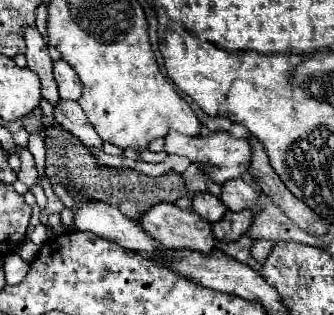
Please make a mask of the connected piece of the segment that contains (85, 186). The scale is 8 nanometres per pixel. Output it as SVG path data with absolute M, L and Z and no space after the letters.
M35 108L21 120L23 128L33 134L33 132L43 132L45 130L45 150L47 150L47 178L51 184L63 184L71 182L83 196L101 200L107 204L115 204L127 218L139 220L139 216L151 208L157 202L175 202L181 196L187 196L187 188L183 182L183 176L179 172L167 172L157 178L149 178L143 172L131 170L131 168L111 168L97 164L93 154L89 152L87 146L83 146L77 136L73 136L69 130L61 128L59 124L53 126L43 126L43 112L41 108Z

